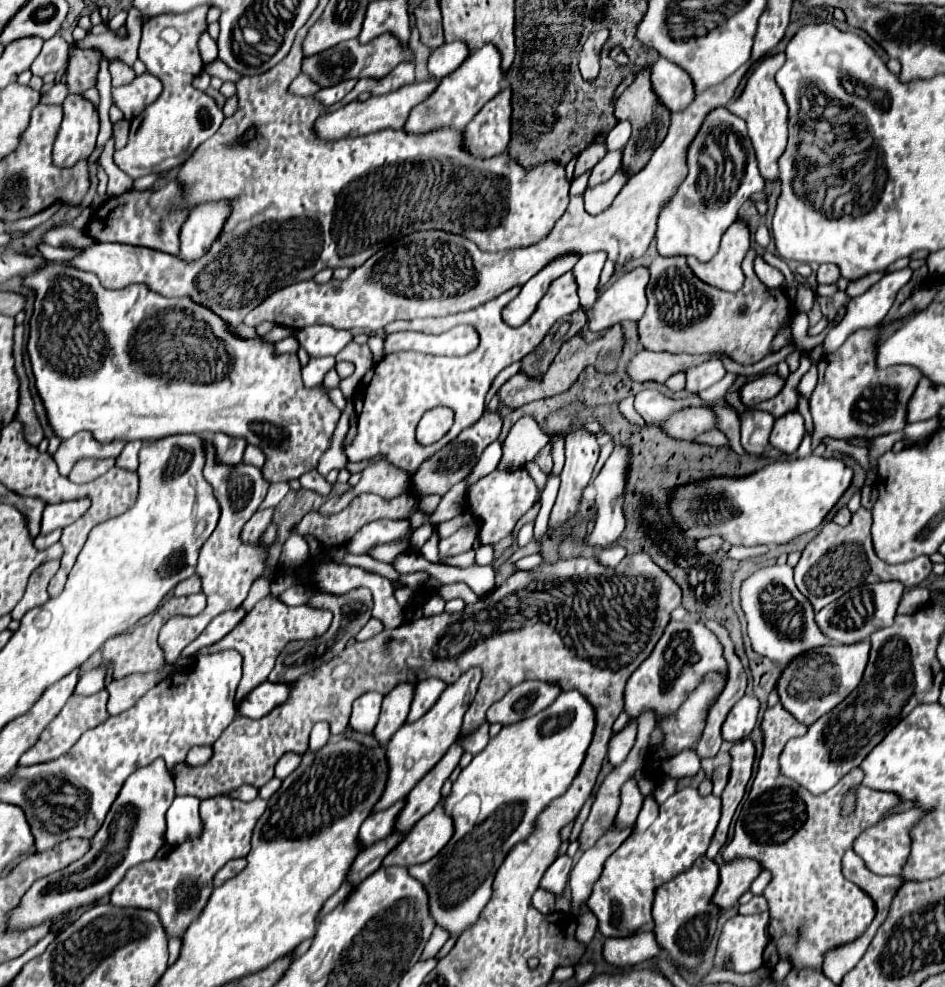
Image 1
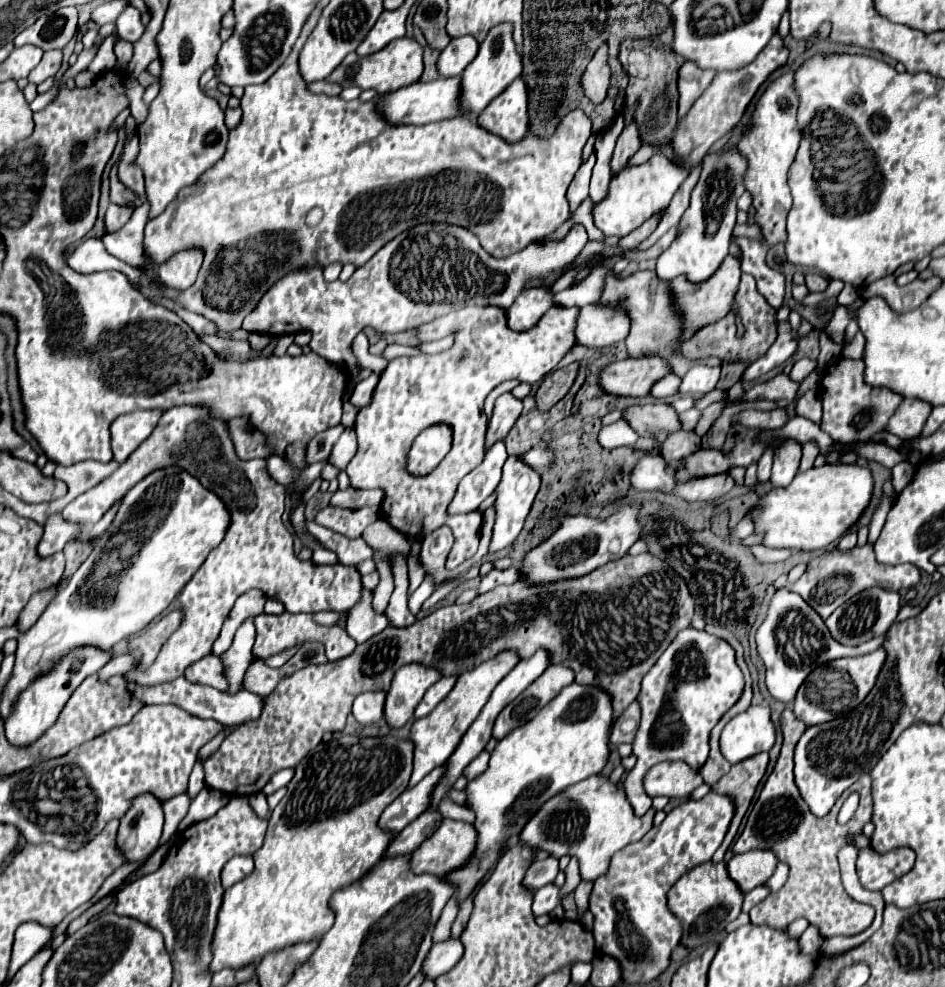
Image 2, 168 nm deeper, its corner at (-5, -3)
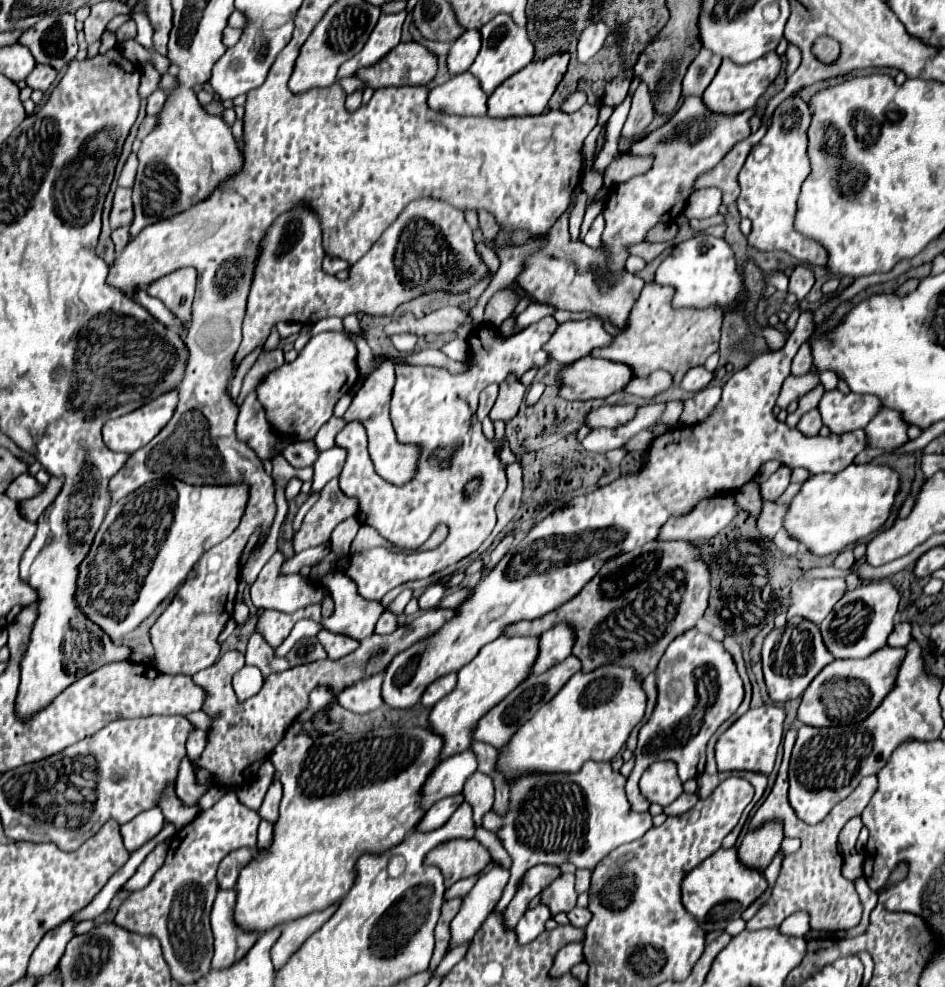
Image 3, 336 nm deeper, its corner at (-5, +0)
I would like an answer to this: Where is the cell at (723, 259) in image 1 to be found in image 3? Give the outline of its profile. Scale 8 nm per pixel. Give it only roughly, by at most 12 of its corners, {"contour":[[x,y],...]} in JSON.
{"contour":[[645,284],[625,328],[591,354],[679,386],[717,350],[719,310],[671,310]]}

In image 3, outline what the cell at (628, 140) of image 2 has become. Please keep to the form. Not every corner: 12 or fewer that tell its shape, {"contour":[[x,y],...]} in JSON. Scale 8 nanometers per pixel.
{"contour":[[641,82],[633,94],[623,136],[647,134],[655,116],[651,92]]}

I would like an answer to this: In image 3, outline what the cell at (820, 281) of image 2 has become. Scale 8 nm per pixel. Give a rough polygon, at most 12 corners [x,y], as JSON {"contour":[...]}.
{"contour":[[797,264],[789,276],[789,292],[797,302],[813,288],[815,276],[807,266]]}

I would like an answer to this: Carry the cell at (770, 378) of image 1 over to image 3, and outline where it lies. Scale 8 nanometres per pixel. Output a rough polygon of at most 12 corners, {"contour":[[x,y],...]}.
{"contour":[[817,374],[789,376],[783,382],[777,406],[783,410],[817,388]]}

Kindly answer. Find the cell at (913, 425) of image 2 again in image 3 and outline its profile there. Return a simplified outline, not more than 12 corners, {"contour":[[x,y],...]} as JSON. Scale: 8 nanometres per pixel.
{"contour":[[895,410],[865,426],[867,446],[893,452],[909,440]]}

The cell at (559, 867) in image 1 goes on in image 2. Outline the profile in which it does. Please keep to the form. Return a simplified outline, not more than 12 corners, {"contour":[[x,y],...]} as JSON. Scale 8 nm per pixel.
{"contour":[[541,887],[533,899],[533,915],[561,905],[561,887]]}

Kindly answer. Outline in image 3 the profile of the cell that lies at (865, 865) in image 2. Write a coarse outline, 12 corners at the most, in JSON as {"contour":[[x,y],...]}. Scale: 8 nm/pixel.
{"contour":[[861,854],[847,856],[843,876],[857,880],[861,876]]}

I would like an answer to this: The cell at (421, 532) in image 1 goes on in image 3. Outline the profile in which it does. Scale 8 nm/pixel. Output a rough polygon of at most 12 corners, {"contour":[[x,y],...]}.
{"contour":[[403,590],[385,608],[387,612],[403,614],[403,608],[411,598],[411,590]]}

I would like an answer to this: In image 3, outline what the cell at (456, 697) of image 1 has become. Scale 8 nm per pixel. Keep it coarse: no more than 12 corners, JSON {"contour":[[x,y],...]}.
{"contour":[[535,636],[497,638],[457,672],[431,712],[441,760],[529,678]]}

